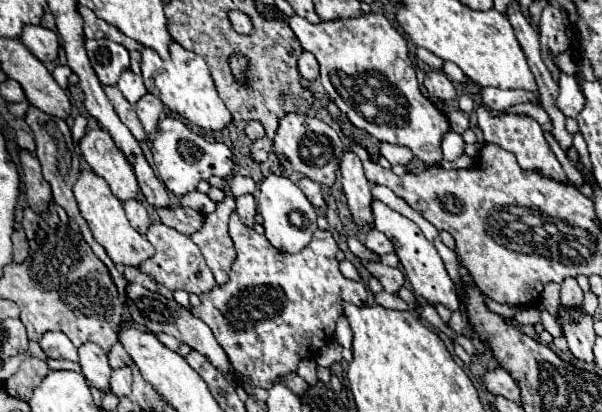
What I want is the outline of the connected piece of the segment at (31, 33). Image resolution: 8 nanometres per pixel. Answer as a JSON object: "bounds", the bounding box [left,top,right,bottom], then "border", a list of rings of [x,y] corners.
{"bounds":[20,26,58,62],"border":[[[24,26],[20,36],[22,44],[40,60],[40,62],[54,62],[58,58],[58,36],[52,30],[42,26]]]}

